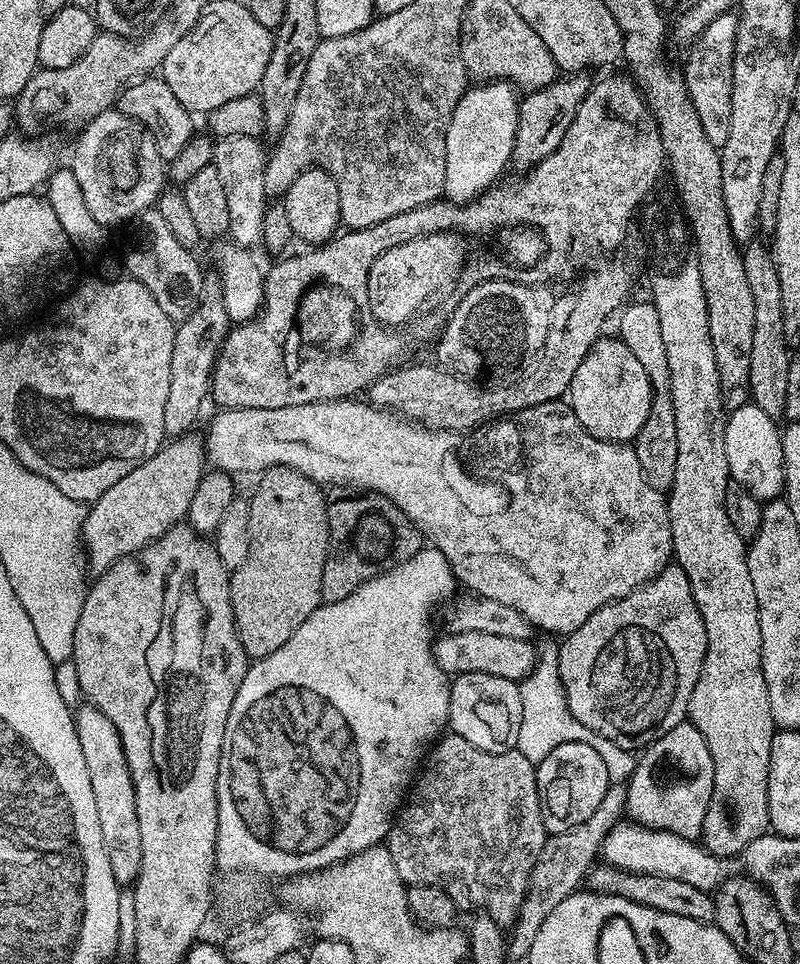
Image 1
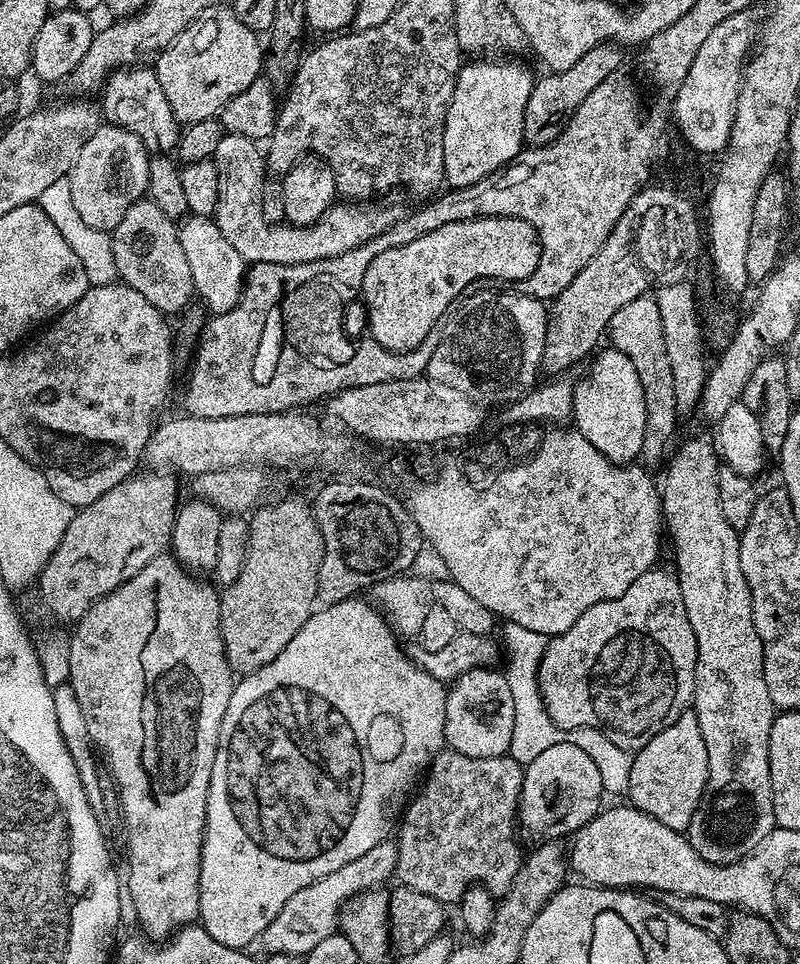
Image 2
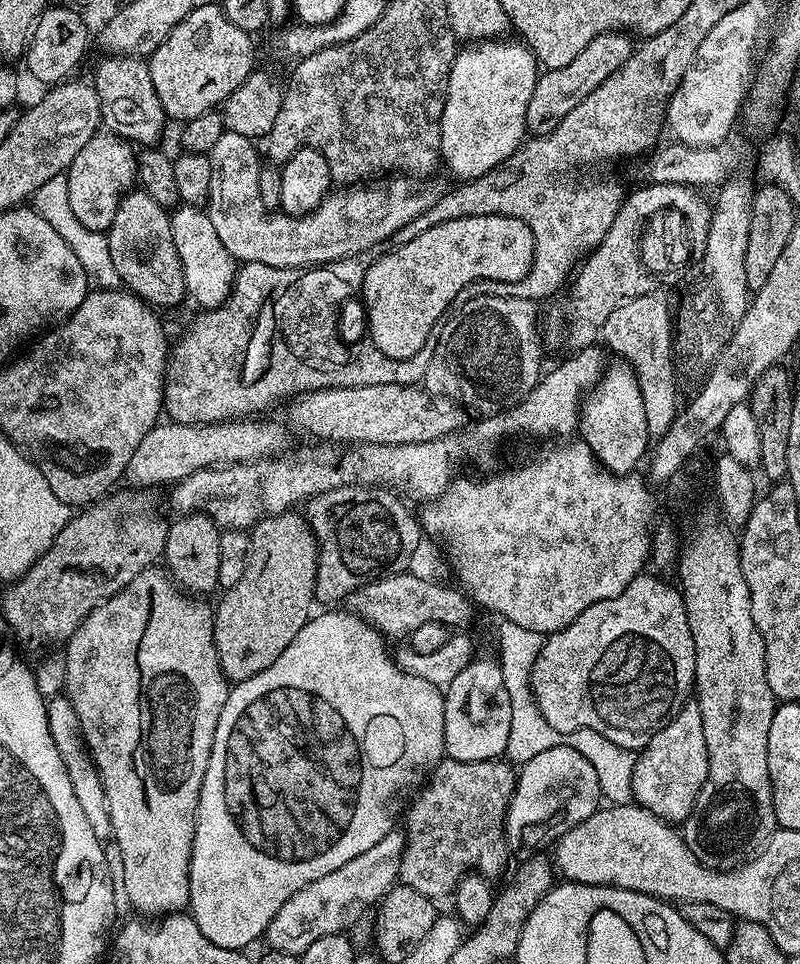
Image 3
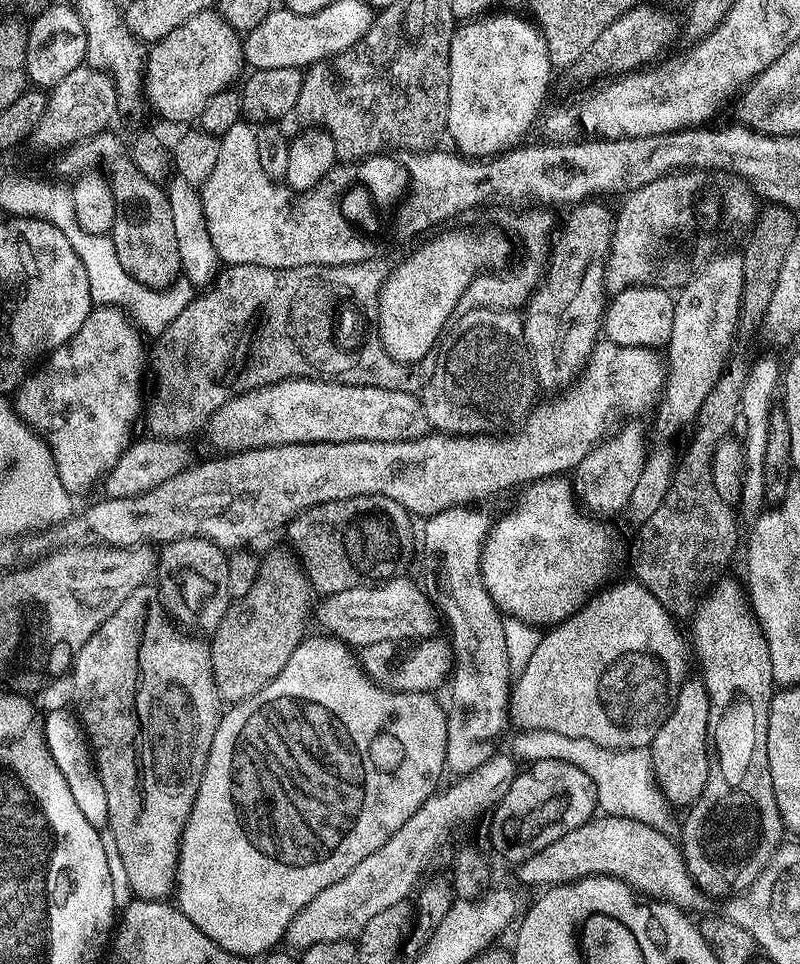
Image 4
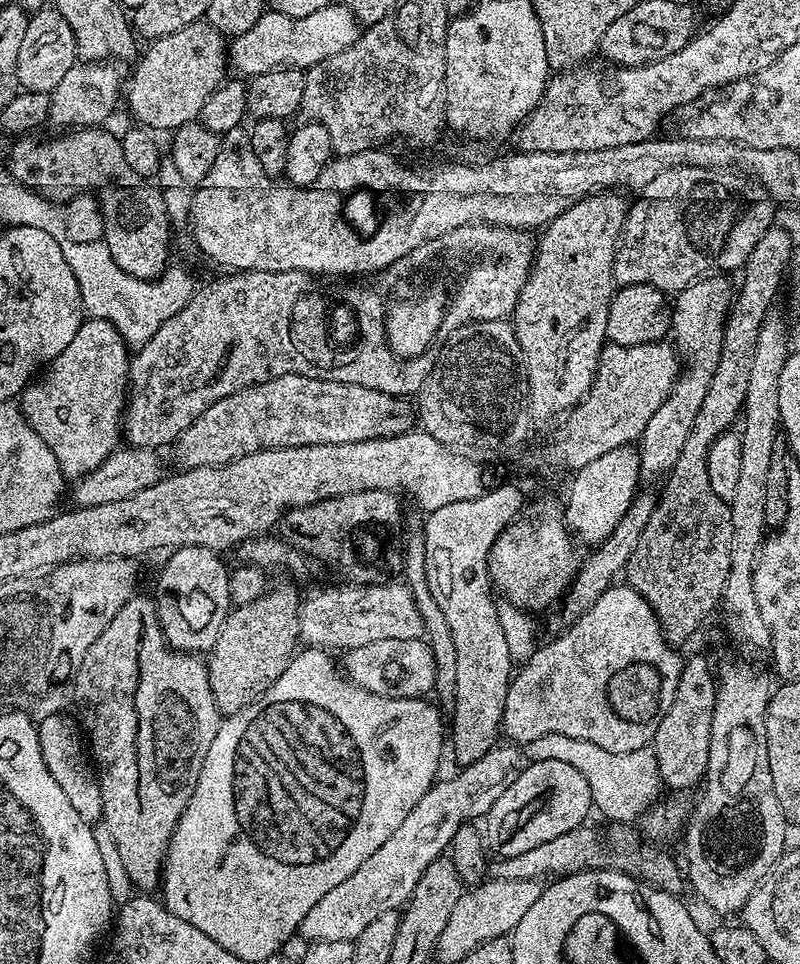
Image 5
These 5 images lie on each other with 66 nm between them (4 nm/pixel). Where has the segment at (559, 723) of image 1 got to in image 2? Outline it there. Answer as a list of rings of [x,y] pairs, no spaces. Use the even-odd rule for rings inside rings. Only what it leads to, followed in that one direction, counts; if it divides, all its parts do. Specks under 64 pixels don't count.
[[[505,623],[504,636],[510,643],[516,644],[512,648],[512,661],[506,667],[510,694],[514,694],[514,734],[510,738],[510,746],[507,755],[514,757],[518,763],[527,766],[542,754],[549,746],[554,746],[558,742],[565,740],[574,746],[582,746],[590,758],[598,766],[598,772],[602,774],[605,793],[612,792],[627,793],[630,786],[630,770],[632,769],[633,753],[622,746],[614,746],[606,734],[602,734],[593,728],[559,728],[552,721],[548,713],[548,707],[544,705],[544,695],[540,692],[540,677],[538,675],[538,665],[541,659],[542,649],[546,644],[546,637],[537,634],[535,630],[526,630],[526,626]]]

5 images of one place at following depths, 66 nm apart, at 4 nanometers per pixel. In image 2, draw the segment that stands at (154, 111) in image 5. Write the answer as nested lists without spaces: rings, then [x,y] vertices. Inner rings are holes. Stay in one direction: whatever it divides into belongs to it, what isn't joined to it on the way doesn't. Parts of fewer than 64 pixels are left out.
[[[217,6],[210,10],[202,10],[194,22],[167,48],[160,51],[154,61],[154,71],[162,86],[162,94],[166,94],[166,102],[170,102],[170,110],[181,125],[187,126],[194,122],[211,120],[219,117],[226,102],[234,98],[234,94],[242,94],[246,86],[261,79],[262,69],[266,59],[265,49],[260,49],[261,37],[250,30],[250,26],[242,26],[242,22],[233,14],[231,7]]]

